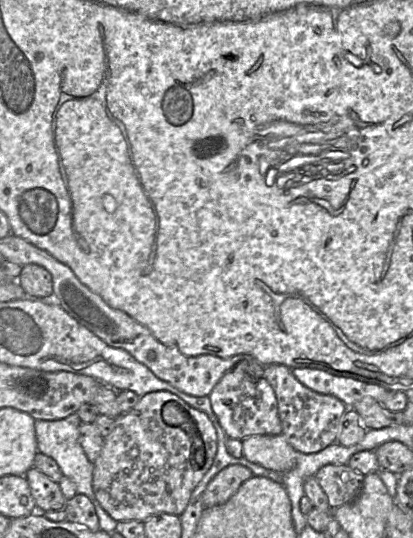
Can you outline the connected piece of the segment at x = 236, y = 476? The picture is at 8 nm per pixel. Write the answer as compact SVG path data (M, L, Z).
M239 464L226 466L207 484L202 494L203 506L212 507L227 502L241 484L252 476L255 475L245 466Z

